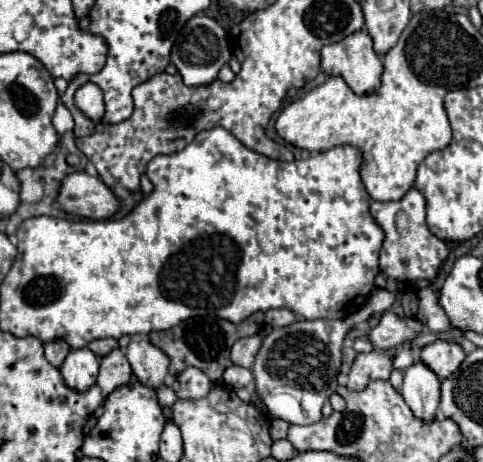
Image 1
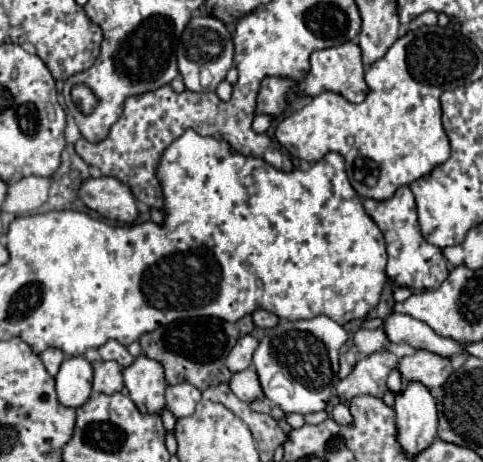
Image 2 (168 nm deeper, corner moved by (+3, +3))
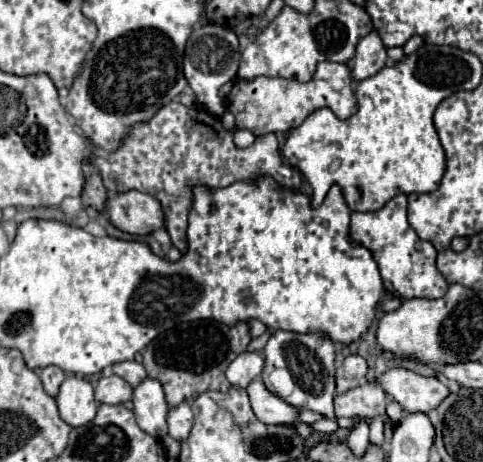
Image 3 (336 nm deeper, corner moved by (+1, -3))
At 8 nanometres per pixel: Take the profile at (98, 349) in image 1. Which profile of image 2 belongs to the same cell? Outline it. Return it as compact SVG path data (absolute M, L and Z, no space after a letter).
M116 340L106 342L102 348L98 348L98 352L100 352L102 360L116 360L124 368L128 368L134 362L134 356L122 344L118 344Z

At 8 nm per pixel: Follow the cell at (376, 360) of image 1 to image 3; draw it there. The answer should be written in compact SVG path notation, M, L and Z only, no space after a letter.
M366 382L364 386L356 386L356 390L348 390L334 398L334 412L337 418L374 418L372 426L372 442L384 442L384 424L382 416L386 412L386 394L380 390L380 382Z

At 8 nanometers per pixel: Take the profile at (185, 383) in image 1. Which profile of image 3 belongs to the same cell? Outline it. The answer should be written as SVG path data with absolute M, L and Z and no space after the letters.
M182 402L176 408L170 408L168 412L168 428L170 436L176 440L184 440L190 434L192 428L192 408L188 402Z

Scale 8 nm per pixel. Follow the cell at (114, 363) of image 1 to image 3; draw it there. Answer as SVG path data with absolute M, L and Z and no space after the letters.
M104 374L96 386L96 402L100 404L124 404L132 398L132 386L116 374Z

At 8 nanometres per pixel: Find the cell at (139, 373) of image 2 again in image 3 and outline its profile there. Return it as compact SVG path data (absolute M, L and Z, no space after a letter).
M150 376L144 378L134 388L132 402L134 402L134 414L138 426L156 438L164 438L168 434L168 424L166 424L168 404L160 382Z

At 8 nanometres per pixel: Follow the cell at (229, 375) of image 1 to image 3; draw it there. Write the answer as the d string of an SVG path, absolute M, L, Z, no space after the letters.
M260 378L252 380L246 392L250 398L250 406L260 422L264 424L294 424L296 422L298 410L286 404L282 398L268 392Z

